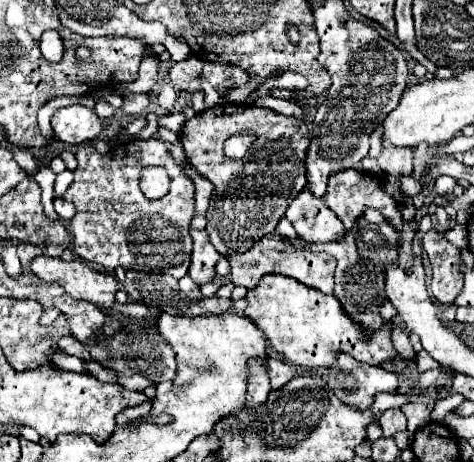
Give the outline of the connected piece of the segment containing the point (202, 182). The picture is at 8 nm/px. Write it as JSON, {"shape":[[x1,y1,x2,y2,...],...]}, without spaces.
{"shape":[[191,167,187,168,185,174,187,177,191,177,193,183,195,183,195,207,197,207,197,213,203,215,203,213,207,211,207,205,209,205,209,199,211,199,211,195,213,195,215,187,213,187,213,183,211,183,207,177,199,175,199,173,193,171]]}

